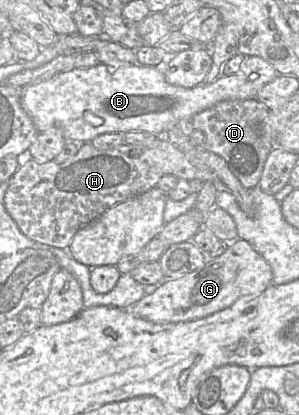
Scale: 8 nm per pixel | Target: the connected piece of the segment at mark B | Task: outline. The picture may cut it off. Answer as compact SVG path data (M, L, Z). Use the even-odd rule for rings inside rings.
M246 56L241 68L234 74L222 76L210 84L199 84L185 88L167 83L164 67L144 66L138 63L121 66L108 66L98 63L92 67L73 68L57 73L51 78L22 87L21 105L31 117L38 132L49 128L60 128L66 141L91 142L104 133L126 133L128 131L146 131L158 137L178 126L180 120L208 109L224 100L256 99L258 92L278 74L272 65L258 56ZM257 73L255 80L250 75Z

